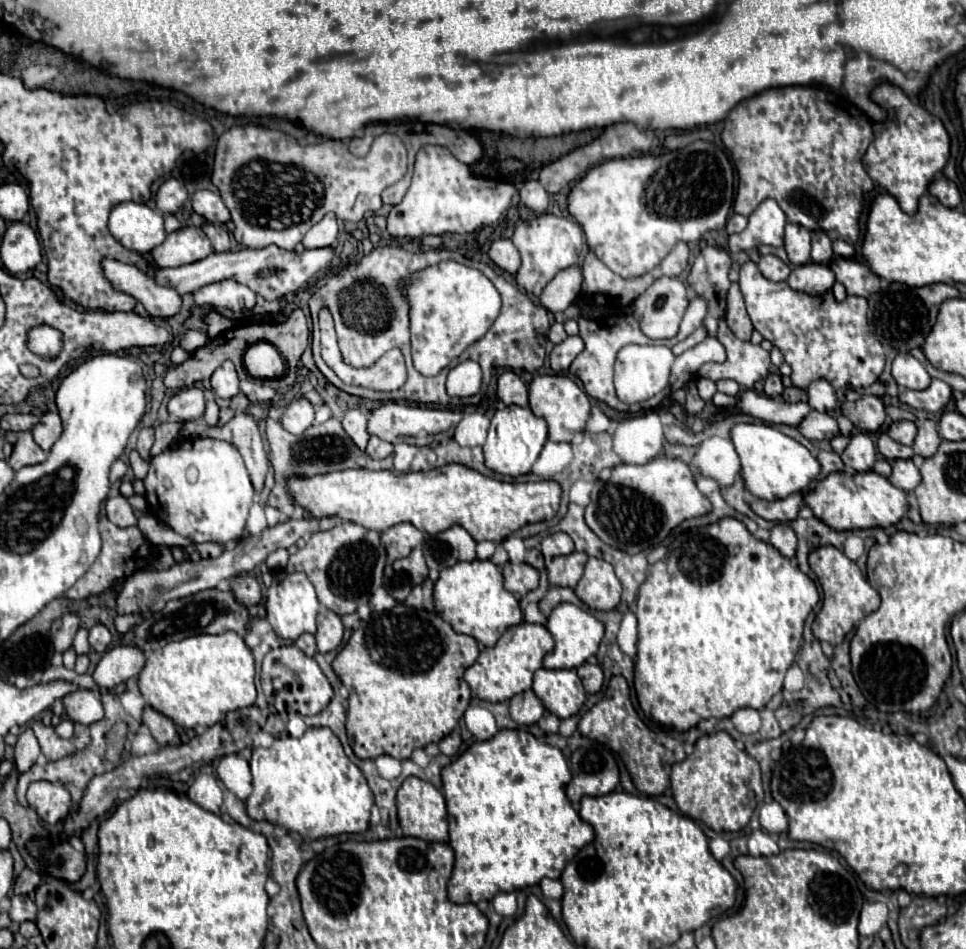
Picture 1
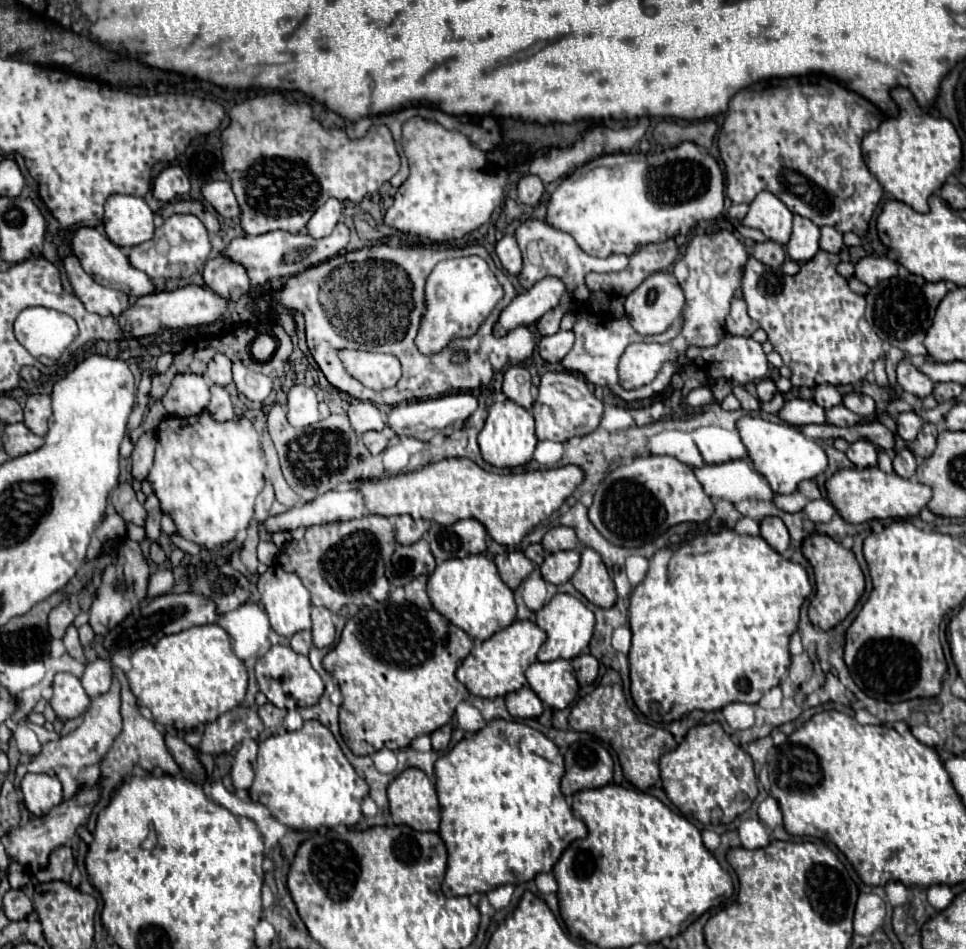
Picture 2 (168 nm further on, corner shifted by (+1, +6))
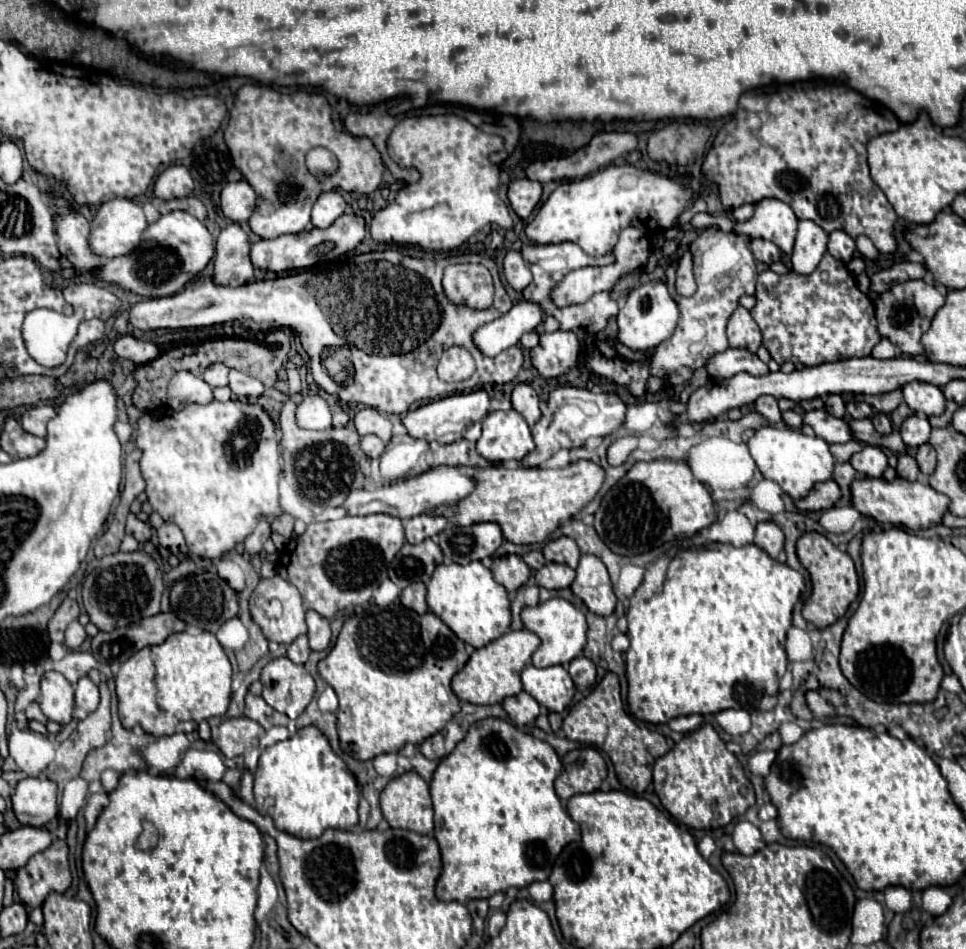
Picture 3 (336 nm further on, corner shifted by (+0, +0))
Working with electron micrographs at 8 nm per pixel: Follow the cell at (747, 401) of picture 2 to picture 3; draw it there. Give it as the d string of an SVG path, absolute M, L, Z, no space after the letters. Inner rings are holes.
M875 413L875 415L871 417L871 421L873 421L873 425L875 425L875 431L877 431L877 433L881 433L881 435L889 435L889 433L893 431L891 421L889 421L889 415Z

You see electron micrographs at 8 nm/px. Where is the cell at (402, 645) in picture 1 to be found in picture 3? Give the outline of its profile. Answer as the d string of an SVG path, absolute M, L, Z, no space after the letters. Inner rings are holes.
M393 603L393 605L389 605L389 607L377 607L377 605L373 605L371 609L361 611L361 613L353 615L353 617L349 617L349 619L345 621L345 625L343 625L343 629L341 629L341 633L339 633L339 637L337 637L337 643L335 643L335 647L331 649L331 653L329 653L323 661L319 661L319 675L335 689L335 693L337 693L337 697L339 697L337 731L339 731L341 749L343 749L345 753L349 753L351 757L359 759L359 761L367 761L367 759L373 759L373 757L377 757L377 755L381 755L381 753L399 753L407 743L419 745L419 743L423 743L425 739L429 739L431 735L441 733L441 731L445 729L447 721L451 721L451 719L461 711L459 699L455 697L455 693L453 693L453 689L451 689L451 679L453 679L453 675L455 675L459 669L463 669L463 665L467 663L467 659L469 659L469 653L467 653L467 649L465 649L465 643L463 643L437 615L433 615L431 611L425 613L425 615L417 615L415 611L411 611L411 609L403 607L403 605L395 605L395 603Z

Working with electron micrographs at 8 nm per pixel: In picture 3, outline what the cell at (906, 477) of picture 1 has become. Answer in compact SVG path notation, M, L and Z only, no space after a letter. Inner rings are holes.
M903 453L903 455L899 457L897 475L903 477L903 479L907 479L907 481L917 481L917 477L919 477L919 465L917 465L917 461L915 461L911 455Z

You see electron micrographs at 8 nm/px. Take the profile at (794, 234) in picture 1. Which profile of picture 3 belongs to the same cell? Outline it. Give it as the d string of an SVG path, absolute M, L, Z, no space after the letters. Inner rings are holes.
M799 221L799 231L795 237L795 247L791 255L795 273L807 275L819 265L827 249L827 237L829 235L813 221Z

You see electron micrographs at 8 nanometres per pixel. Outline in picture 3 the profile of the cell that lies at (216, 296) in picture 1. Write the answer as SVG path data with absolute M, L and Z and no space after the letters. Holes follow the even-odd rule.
M235 223L225 227L217 237L213 269L215 285L239 287L249 283L249 279L253 277L253 265L247 253L249 253L247 233Z

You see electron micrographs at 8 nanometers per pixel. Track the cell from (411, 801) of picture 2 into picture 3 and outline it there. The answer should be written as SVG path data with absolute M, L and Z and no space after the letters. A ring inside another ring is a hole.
M413 771L387 783L381 793L381 811L391 827L409 829L421 835L433 833L433 803L429 785Z

